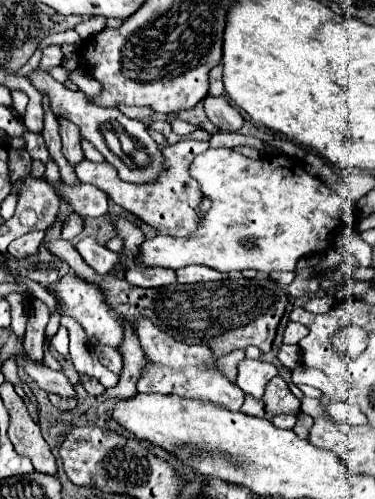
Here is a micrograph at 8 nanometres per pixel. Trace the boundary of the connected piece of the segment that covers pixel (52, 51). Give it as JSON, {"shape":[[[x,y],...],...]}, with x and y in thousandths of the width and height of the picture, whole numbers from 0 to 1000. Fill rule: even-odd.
{"shape":[[[133,90],[112,102],[112,118],[101,126],[96,138],[107,142],[133,142],[139,134],[155,134],[165,126],[165,106],[160,106],[160,94],[155,90]]]}

